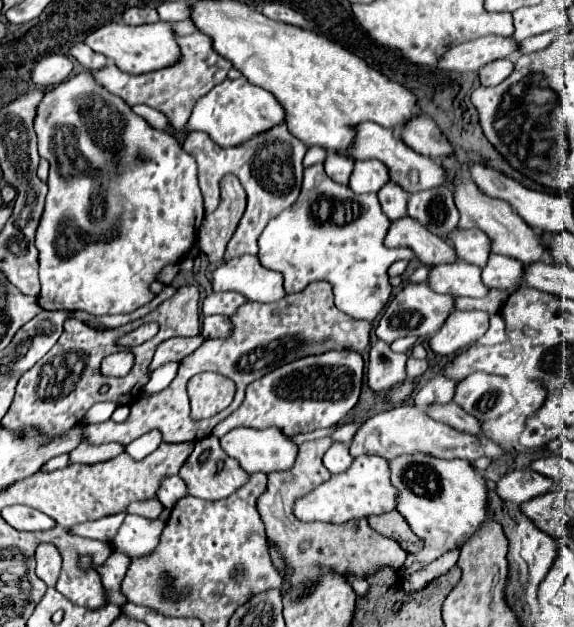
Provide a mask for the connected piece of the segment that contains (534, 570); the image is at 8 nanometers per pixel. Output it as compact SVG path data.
M512 507L512 519L516 521L518 535L522 537L522 557L530 567L530 589L536 591L554 563L556 541L548 533L542 533L528 517L524 517L518 507Z

